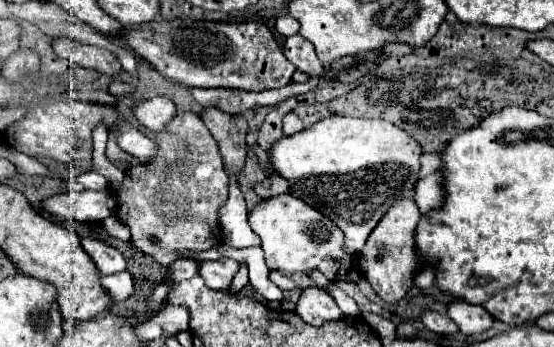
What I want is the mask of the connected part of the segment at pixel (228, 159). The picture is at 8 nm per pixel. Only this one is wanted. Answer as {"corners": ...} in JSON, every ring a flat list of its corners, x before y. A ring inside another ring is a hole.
{"corners":[[205,109,201,117,219,145,225,171,237,177,239,171,245,167,245,157,247,157,245,151,247,121,241,117,231,117,217,109]]}

